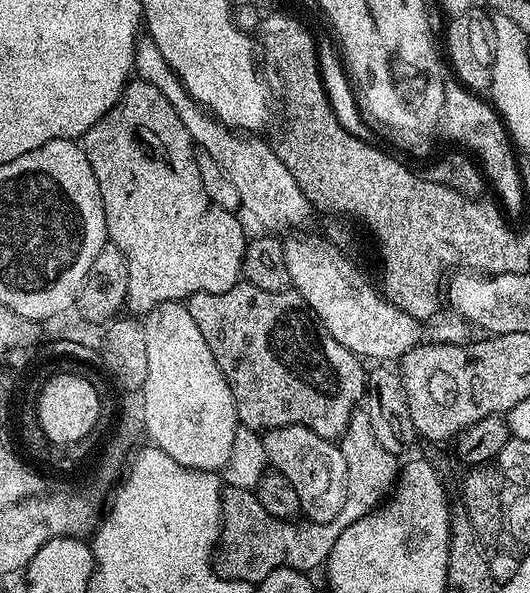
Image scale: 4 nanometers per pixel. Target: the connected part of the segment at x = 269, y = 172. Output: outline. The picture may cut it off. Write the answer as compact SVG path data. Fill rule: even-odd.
M138 39L133 71L136 79L146 80L151 86L155 86L155 90L159 90L159 94L163 94L163 98L167 98L167 102L175 106L175 114L179 114L179 122L187 126L187 134L191 134L194 145L200 151L211 154L211 158L215 158L227 178L231 178L235 190L239 190L241 208L249 211L265 227L262 229L273 234L281 234L284 228L300 229L297 227L308 218L309 212L311 213L310 202L299 182L291 178L291 170L287 170L287 166L279 162L276 151L270 145L268 148L263 141L257 140L261 138L246 138L242 133L220 124L210 112L195 103L191 94L187 94L175 70L167 66L167 58L159 54L159 46L155 46L153 40Z

